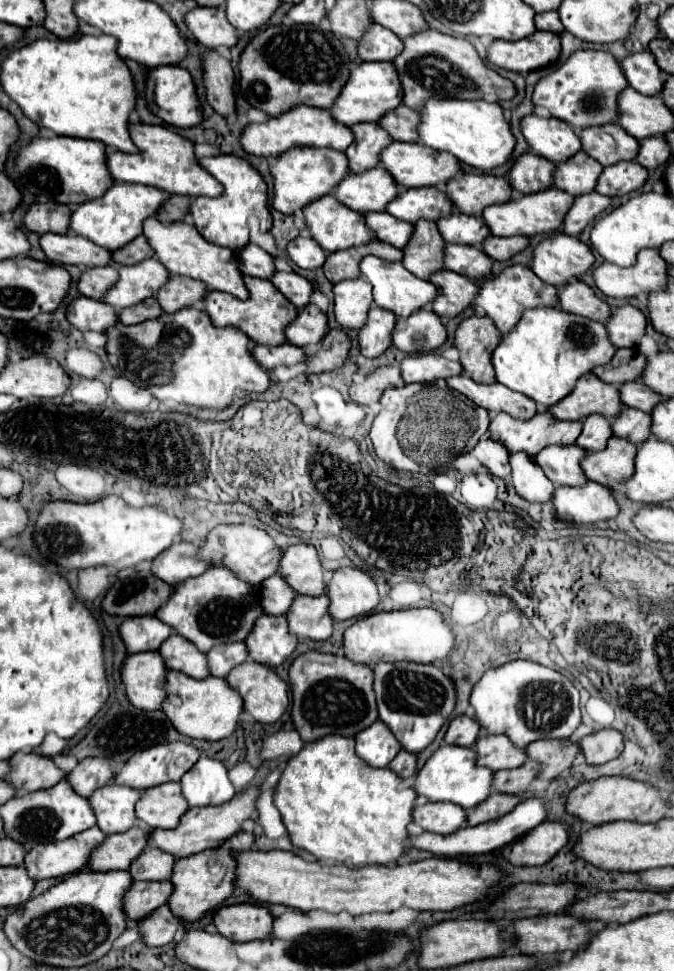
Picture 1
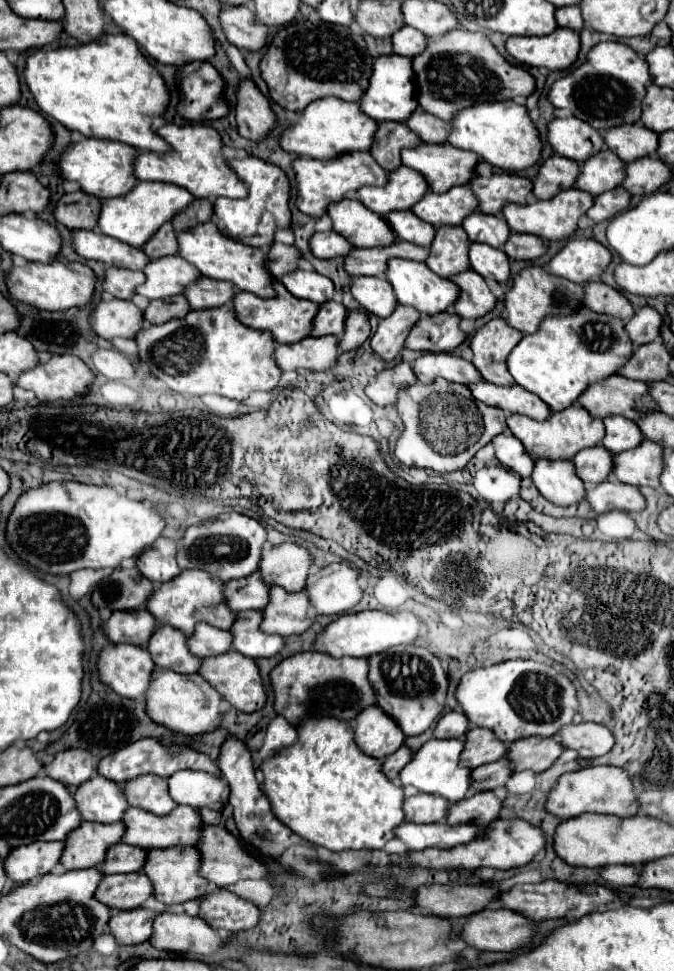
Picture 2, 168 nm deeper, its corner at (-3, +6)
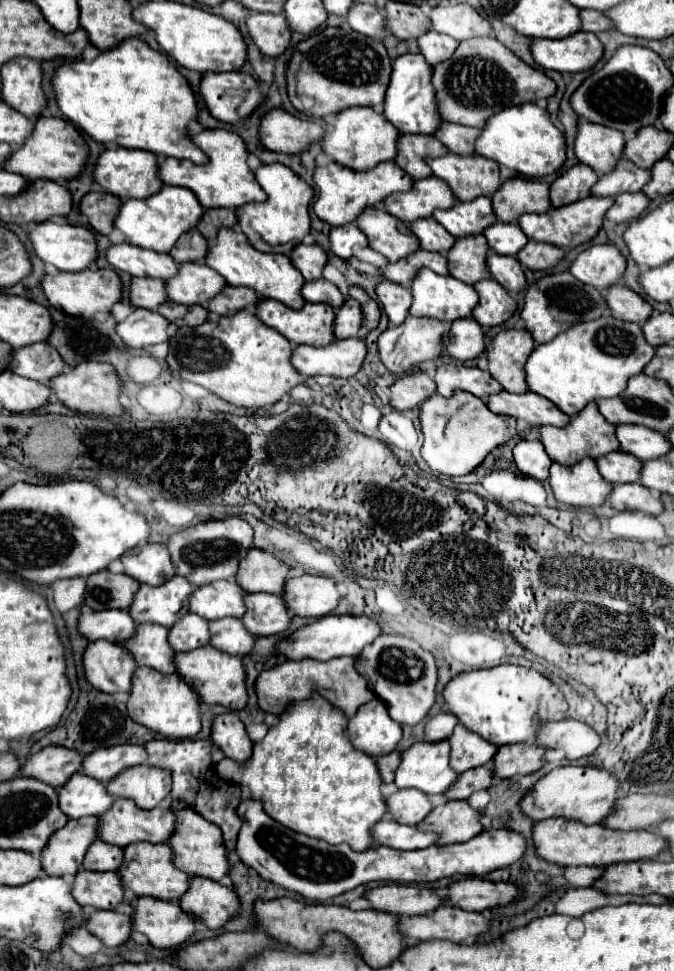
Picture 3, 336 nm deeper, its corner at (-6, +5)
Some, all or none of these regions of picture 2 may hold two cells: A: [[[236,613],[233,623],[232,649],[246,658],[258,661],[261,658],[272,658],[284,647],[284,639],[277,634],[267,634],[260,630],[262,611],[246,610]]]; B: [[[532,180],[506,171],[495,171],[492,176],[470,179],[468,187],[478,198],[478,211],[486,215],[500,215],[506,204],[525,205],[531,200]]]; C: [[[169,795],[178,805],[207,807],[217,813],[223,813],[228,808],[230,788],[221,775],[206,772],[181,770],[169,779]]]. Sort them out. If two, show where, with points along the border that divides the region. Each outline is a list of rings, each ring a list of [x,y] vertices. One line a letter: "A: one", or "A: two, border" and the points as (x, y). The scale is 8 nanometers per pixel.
A: one
B: one
C: one

